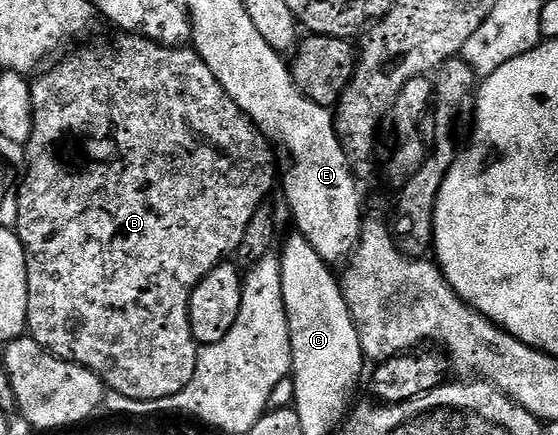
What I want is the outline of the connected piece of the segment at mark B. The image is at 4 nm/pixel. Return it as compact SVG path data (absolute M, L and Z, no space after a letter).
M119 34L115 48L107 44L104 48L87 48L84 52L66 56L55 62L60 64L52 63L46 71L36 75L31 85L35 128L25 145L27 177L17 189L17 233L26 248L30 265L29 335L54 356L93 369L111 392L134 400L169 398L173 394L181 394L181 390L193 382L193 374L197 370L201 346L191 329L193 290L217 265L230 257L227 256L230 252L231 255L238 253L241 238L245 238L245 230L249 222L253 222L253 214L264 207L266 200L263 199L274 188L276 191L275 156L271 153L273 144L241 110L241 106L237 106L225 86L217 82L213 70L205 66L194 47L159 44L138 34Z

